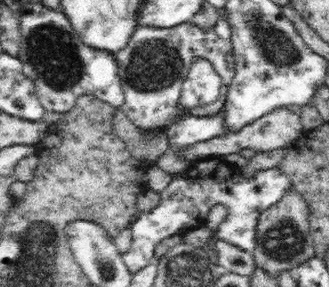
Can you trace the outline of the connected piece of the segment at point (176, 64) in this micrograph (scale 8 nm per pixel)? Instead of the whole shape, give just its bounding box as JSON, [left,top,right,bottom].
[115,18,236,131]

